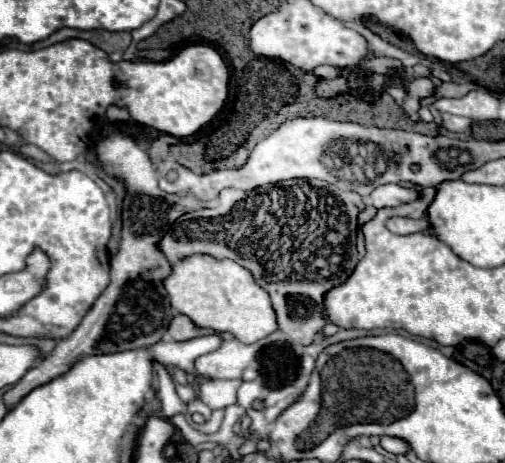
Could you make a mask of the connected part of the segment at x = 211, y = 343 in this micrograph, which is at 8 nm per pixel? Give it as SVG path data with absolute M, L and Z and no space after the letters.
M218 334L200 336L186 342L170 342L170 366L196 376L198 372L194 370L194 360L202 354L218 350L220 344L222 344L222 338Z

